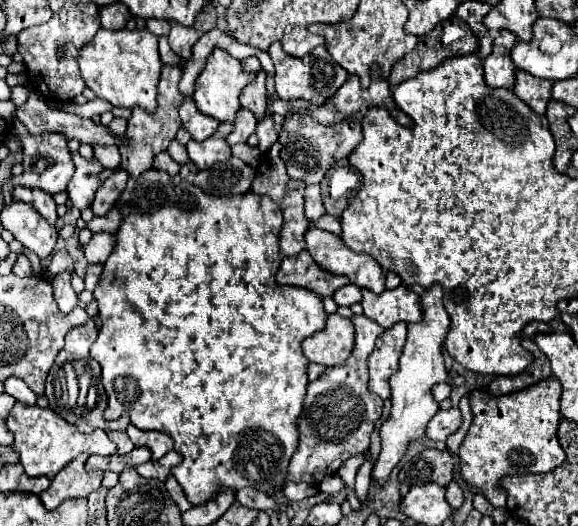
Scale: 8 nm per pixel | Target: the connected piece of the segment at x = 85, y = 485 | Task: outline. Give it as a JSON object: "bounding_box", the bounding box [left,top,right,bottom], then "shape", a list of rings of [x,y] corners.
{"bounding_box":[40,453,104,509],"shape":[[[80,453],[58,475],[54,475],[50,487],[40,495],[46,509],[56,509],[64,499],[88,497],[92,491],[100,489],[104,471],[86,471],[86,459],[88,453]]]}

